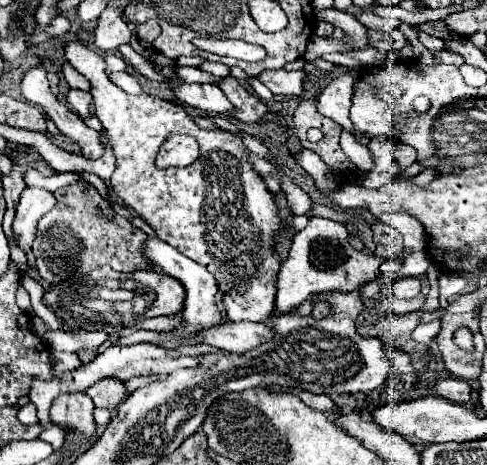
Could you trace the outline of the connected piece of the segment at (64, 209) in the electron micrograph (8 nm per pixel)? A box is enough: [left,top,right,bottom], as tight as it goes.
[34,182,152,284]

